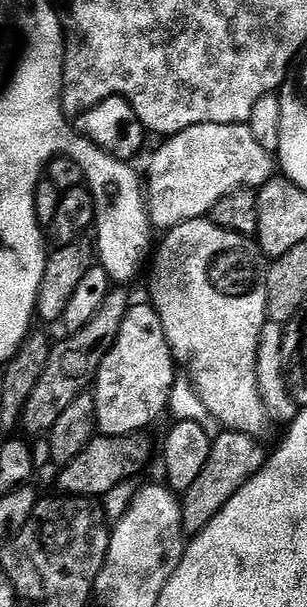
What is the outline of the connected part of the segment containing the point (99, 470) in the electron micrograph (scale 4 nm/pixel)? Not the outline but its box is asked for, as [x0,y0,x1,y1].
[57,434,149,498]

